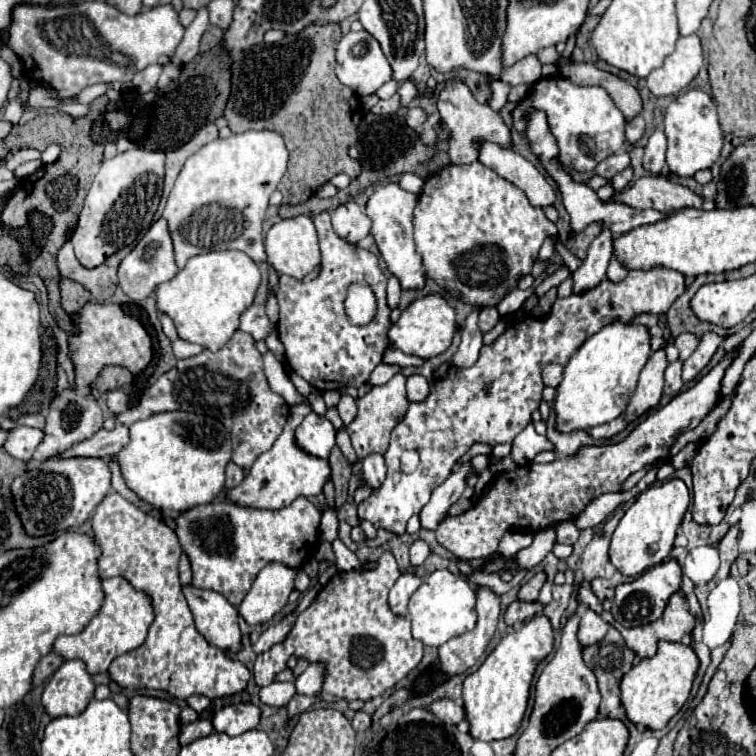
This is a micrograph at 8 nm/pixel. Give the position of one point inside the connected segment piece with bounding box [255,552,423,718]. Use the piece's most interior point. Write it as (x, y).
(366, 649)

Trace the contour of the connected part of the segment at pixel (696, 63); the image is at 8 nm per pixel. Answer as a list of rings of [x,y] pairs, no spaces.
[[[681,36],[673,54],[669,54],[661,68],[647,76],[647,88],[655,96],[677,96],[685,90],[703,66],[703,50],[699,36]]]

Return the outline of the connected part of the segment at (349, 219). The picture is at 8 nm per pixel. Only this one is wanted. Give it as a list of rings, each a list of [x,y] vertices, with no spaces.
[[[349,200],[347,204],[341,204],[337,210],[333,210],[331,220],[333,220],[335,234],[349,244],[359,242],[371,230],[371,220],[367,218],[365,210],[361,206],[357,206],[353,200]]]

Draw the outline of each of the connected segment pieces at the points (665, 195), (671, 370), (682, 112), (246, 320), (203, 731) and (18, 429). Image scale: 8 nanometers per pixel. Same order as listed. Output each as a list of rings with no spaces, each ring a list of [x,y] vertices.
[[[643,176],[623,192],[615,192],[613,202],[629,204],[641,210],[653,208],[671,214],[683,208],[699,208],[701,196],[693,194],[689,188],[683,188],[681,184],[675,184],[663,176]]]
[[[671,362],[665,370],[665,388],[663,394],[673,398],[675,394],[679,394],[683,388],[683,380],[681,380],[681,362]]]
[[[687,90],[667,106],[663,116],[667,136],[667,166],[675,176],[693,176],[699,170],[711,168],[723,146],[723,132],[719,128],[717,108],[703,90]]]
[[[253,304],[251,308],[247,308],[247,310],[243,312],[239,330],[251,334],[255,340],[265,340],[269,334],[277,332],[277,326],[267,318],[265,306]]]
[[[199,718],[199,720],[191,722],[191,724],[185,724],[185,726],[181,726],[179,742],[185,746],[185,744],[191,744],[193,740],[197,740],[197,738],[209,736],[211,732],[213,732],[213,724],[211,724],[211,720]]]
[[[15,426],[13,430],[9,430],[9,436],[3,444],[3,448],[19,458],[19,460],[31,460],[37,444],[43,440],[43,432],[37,428],[29,428],[29,426]]]

